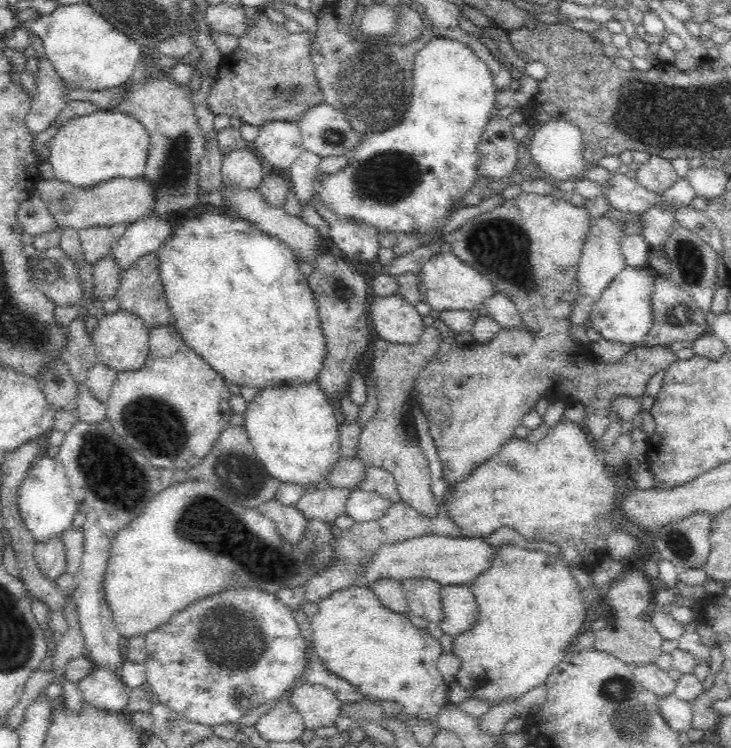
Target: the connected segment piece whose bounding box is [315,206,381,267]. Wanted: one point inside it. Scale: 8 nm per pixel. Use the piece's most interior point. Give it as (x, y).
(358, 243)

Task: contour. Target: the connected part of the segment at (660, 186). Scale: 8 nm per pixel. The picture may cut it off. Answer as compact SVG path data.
M654 155L650 160L639 165L634 179L645 190L661 195L674 184L677 175L669 160Z

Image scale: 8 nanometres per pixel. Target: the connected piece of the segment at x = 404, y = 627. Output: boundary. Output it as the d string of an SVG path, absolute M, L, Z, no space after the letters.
M353 586L338 592L333 592L328 598L321 600L318 604L318 612L310 619L310 631L312 631L312 640L315 650L318 652L318 657L322 659L324 667L336 677L341 678L345 682L348 682L363 698L371 699L372 701L389 701L402 705L405 709L405 713L413 717L419 717L420 719L436 719L440 713L440 710L447 704L444 700L444 694L446 694L448 685L444 682L442 676L437 670L437 663L444 653L440 641L435 639L427 629L416 627L412 624L406 615L403 613L396 613L392 610L388 610L378 599L378 595L374 594L372 589L368 589L368 586Z

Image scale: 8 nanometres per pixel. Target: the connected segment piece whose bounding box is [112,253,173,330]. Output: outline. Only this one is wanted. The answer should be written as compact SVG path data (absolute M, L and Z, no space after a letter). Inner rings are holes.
M156 253L148 254L140 258L132 266L126 268L112 298L118 302L119 312L134 314L145 323L148 329L172 328L173 317L168 305L165 303L164 289L158 274L158 258Z

